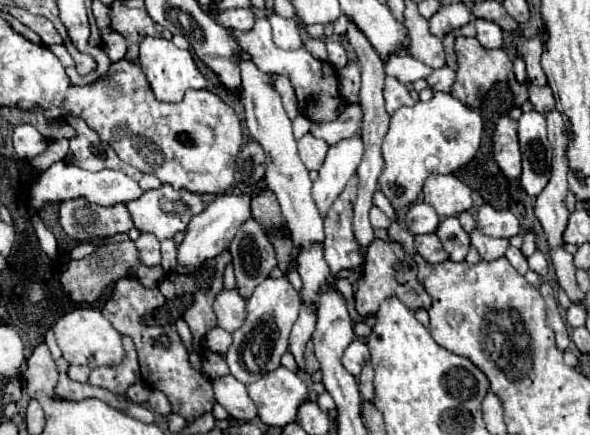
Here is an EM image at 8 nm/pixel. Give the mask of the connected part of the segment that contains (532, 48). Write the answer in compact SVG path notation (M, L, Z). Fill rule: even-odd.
M518 37L514 43L516 43L516 49L518 49L520 57L526 63L528 81L532 85L538 85L538 87L546 85L546 75L542 73L542 67L540 67L540 55L542 55L542 49L544 49L540 37L532 37L532 39Z

